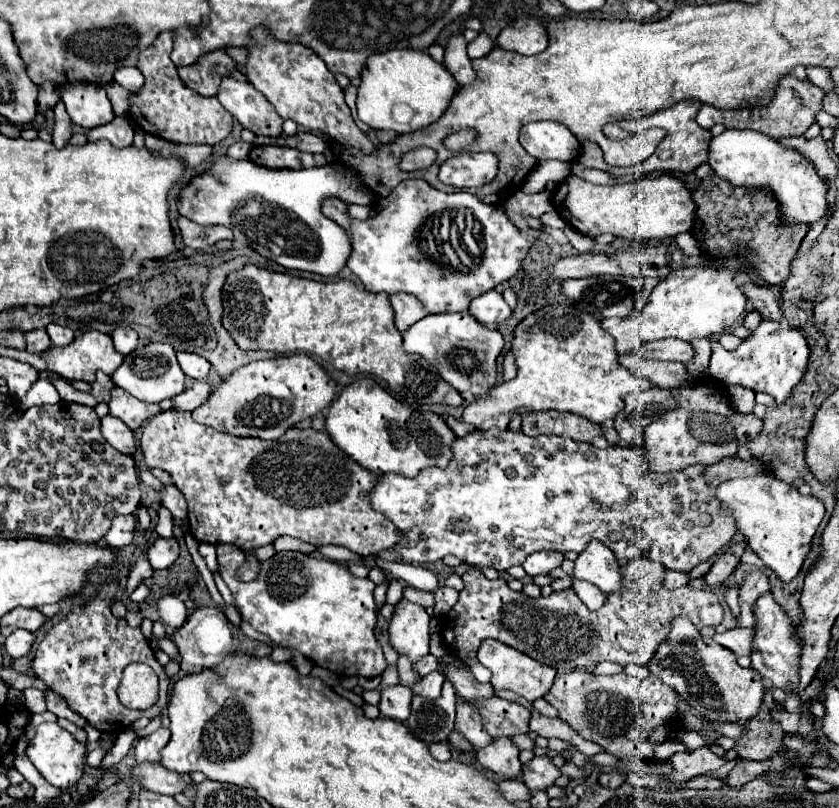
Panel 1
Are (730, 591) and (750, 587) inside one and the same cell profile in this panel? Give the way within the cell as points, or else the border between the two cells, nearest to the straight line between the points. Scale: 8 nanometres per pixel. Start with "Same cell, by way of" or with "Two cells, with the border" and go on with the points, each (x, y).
Two cells, with the border (738, 585), (739, 606), (741, 606), (741, 614), (739, 614), (739, 618)

